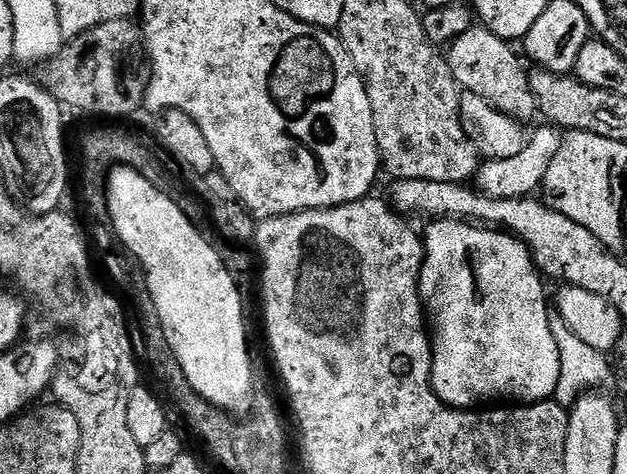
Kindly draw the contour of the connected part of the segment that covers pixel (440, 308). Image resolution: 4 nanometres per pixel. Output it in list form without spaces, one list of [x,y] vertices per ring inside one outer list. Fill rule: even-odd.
[[[439,218],[427,228],[423,241],[423,268],[419,271],[419,297],[423,299],[426,319],[431,337],[431,388],[450,408],[475,410],[492,402],[518,402],[538,404],[552,399],[557,390],[557,378],[561,378],[561,358],[557,354],[557,342],[553,342],[553,330],[549,330],[549,296],[543,293],[544,277],[535,266],[531,251],[516,236],[490,226],[476,226],[465,220]]]

